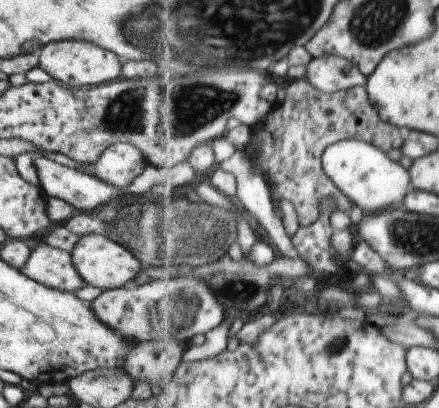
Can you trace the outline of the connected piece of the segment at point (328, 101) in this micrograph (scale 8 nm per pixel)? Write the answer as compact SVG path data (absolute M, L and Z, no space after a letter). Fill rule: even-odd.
M304 78L295 80L287 89L286 99L282 103L276 104L274 110L264 118L263 122L256 128L252 129L252 138L250 143L246 146L246 151L247 153L251 152L251 154L255 156L255 160L252 160L255 170L257 170L259 174L263 174L263 177L266 176L266 178L269 180L270 188L273 193L272 198L275 198L275 204L277 204L277 208L279 208L279 204L281 204L283 200L291 201L297 210L299 223L302 226L311 226L311 224L315 224L315 222L321 218L321 210L323 210L323 208L321 208L321 204L323 204L323 200L325 200L325 198L333 198L333 200L335 200L335 206L337 206L336 210L342 210L346 213L349 213L351 208L353 208L353 202L351 202L352 198L348 197L344 191L339 188L339 185L327 174L324 165L324 155L326 154L326 150L331 145L347 139L362 139L368 143L378 145L378 147L382 148L385 152L391 152L393 148L402 149L403 146L405 146L407 135L408 132L406 129L397 125L387 124L382 120L380 112L375 108L374 102L371 101L370 92L367 90L366 86L351 88L351 90L344 90L338 93L326 93L325 91L319 90L319 88L317 88L308 78Z

